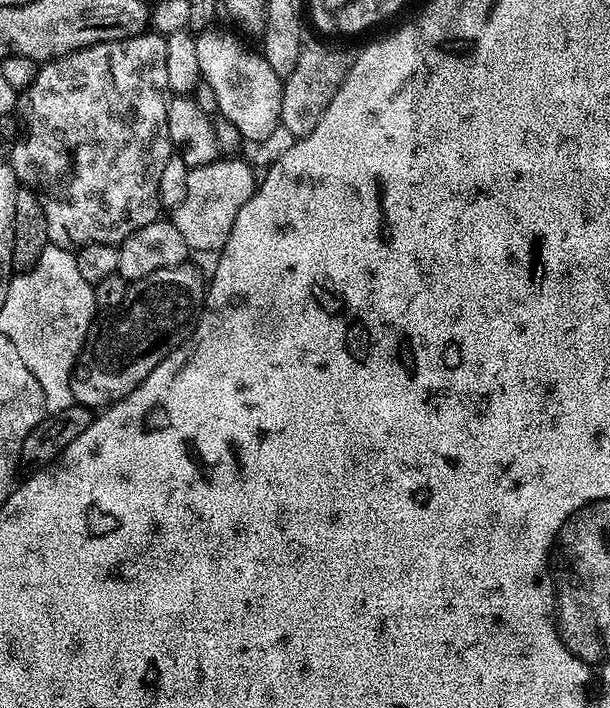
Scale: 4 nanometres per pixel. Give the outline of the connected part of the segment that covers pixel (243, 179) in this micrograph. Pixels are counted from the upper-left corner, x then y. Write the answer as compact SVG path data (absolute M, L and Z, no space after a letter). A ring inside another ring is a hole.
M221 158L206 166L188 170L186 198L182 198L170 219L178 226L182 238L186 238L186 246L193 253L219 253L226 246L226 238L230 238L230 230L234 230L234 218L238 218L238 210L242 210L242 206L246 206L256 192L258 176L252 173L253 165L236 159L240 158Z

